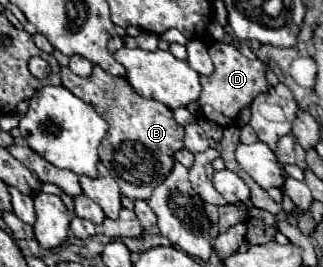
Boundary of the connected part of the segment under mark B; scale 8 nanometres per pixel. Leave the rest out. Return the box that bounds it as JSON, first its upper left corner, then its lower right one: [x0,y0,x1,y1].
[60,65,184,201]

